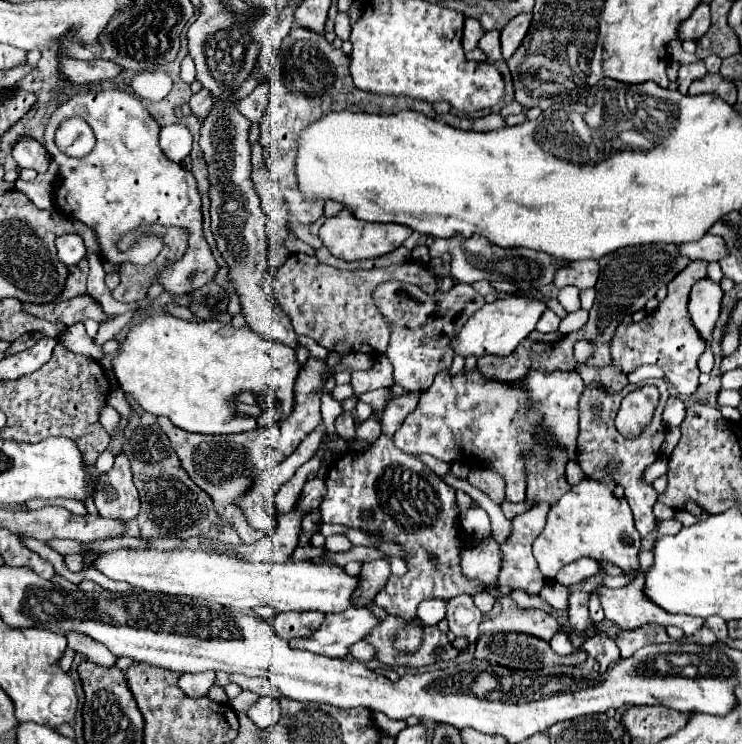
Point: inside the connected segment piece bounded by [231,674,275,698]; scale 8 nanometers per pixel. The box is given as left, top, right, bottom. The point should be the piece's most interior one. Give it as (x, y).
(262, 687)

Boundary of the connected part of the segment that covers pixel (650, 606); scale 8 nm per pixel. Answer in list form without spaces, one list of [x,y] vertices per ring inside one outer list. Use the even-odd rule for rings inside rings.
[[[639,574],[629,586],[625,588],[617,588],[617,590],[611,590],[611,588],[605,588],[605,586],[599,586],[595,588],[595,592],[599,594],[599,600],[601,600],[601,606],[605,610],[605,618],[611,620],[613,624],[617,624],[621,630],[635,630],[639,626],[645,626],[645,624],[661,624],[661,626],[679,626],[685,636],[697,632],[699,628],[703,628],[703,620],[701,618],[695,618],[695,616],[687,616],[687,614],[669,614],[665,610],[661,610],[659,606],[655,606],[653,602],[649,602],[643,594],[643,584],[645,584],[645,576]]]

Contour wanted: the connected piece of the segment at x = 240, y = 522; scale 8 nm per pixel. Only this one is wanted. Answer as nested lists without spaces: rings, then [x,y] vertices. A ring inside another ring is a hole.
[[[311,358],[307,360],[305,368],[301,370],[297,378],[297,386],[293,388],[293,394],[295,394],[293,414],[289,414],[285,422],[277,422],[277,426],[267,426],[267,428],[251,430],[245,434],[223,434],[223,436],[191,434],[173,426],[169,418],[157,420],[161,430],[169,436],[171,446],[177,452],[181,466],[185,468],[189,478],[211,496],[215,504],[215,512],[237,530],[239,538],[245,544],[261,540],[265,532],[255,530],[247,524],[243,510],[237,506],[237,498],[241,498],[245,492],[251,490],[257,474],[281,464],[303,442],[303,438],[321,424],[321,412],[319,412],[321,386],[323,386],[323,362],[317,358]]]

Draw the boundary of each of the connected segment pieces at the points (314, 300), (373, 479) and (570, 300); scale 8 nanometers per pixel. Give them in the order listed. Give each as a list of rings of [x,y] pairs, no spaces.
[[[293,252],[287,262],[277,268],[273,276],[273,298],[281,310],[289,316],[295,332],[299,336],[309,336],[329,352],[337,354],[355,354],[363,352],[373,358],[385,352],[389,342],[389,326],[373,304],[373,290],[389,280],[401,280],[417,284],[427,294],[437,290],[435,272],[417,262],[403,262],[389,268],[373,270],[337,270],[327,264],[321,264],[315,256]]]
[[[381,434],[379,440],[361,456],[351,450],[329,468],[325,478],[327,494],[319,506],[325,524],[359,528],[367,534],[377,534],[381,542],[391,540],[405,548],[405,576],[389,576],[385,590],[381,590],[373,600],[379,608],[387,610],[387,614],[399,616],[407,622],[407,626],[397,630],[393,638],[399,652],[417,652],[421,646],[421,628],[415,628],[413,624],[419,602],[427,598],[449,600],[457,594],[473,596],[481,590],[499,588],[497,580],[485,584],[463,576],[461,550],[465,542],[461,538],[455,490],[449,486],[429,486],[423,468],[425,464],[419,458],[397,450],[393,440]]]
[[[575,286],[561,288],[557,300],[559,300],[559,304],[561,304],[567,312],[575,312],[575,310],[581,308],[581,304],[579,304],[579,290],[577,290]]]

